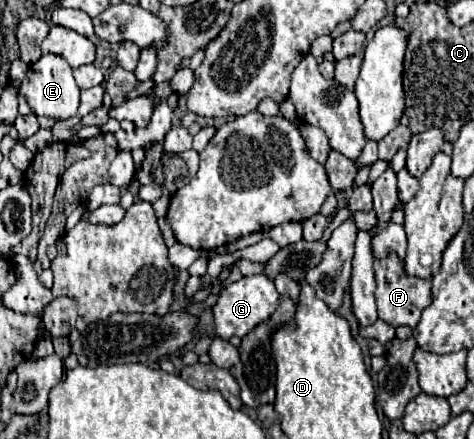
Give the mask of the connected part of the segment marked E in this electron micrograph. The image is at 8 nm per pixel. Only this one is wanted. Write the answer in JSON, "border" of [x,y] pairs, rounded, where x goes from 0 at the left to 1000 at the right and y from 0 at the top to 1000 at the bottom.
{"border":[[[95,123],[61,150],[57,173],[40,196],[40,214],[78,264],[103,264],[112,273],[141,273],[158,264],[167,246],[167,196],[154,178],[154,155],[120,123]]]}

